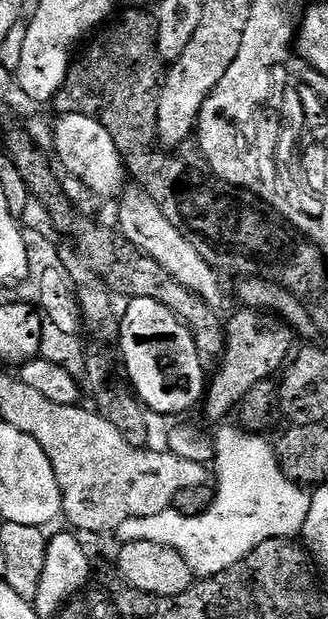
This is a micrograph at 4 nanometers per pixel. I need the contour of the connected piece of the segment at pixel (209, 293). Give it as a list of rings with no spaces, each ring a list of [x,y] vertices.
[[[129,188],[124,191],[119,205],[121,207],[117,210],[117,222],[121,225],[121,237],[126,238],[137,250],[143,251],[148,258],[155,260],[159,268],[173,276],[183,288],[187,288],[187,292],[193,292],[209,306],[220,307],[222,279],[218,271],[207,264],[207,260],[203,260],[203,256],[195,252],[195,244],[184,238],[171,224],[171,220],[167,220],[167,216],[159,212],[159,204],[155,204],[155,200],[151,200],[151,196],[147,196],[144,190]]]

